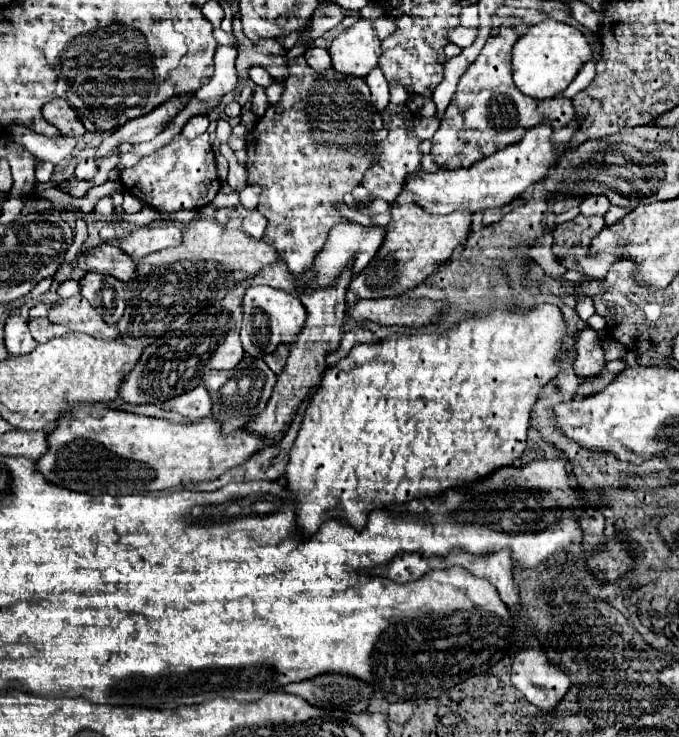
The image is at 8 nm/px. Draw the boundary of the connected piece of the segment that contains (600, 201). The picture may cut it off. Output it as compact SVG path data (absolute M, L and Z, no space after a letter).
M589 196L580 203L580 212L584 216L604 216L610 208L606 196Z

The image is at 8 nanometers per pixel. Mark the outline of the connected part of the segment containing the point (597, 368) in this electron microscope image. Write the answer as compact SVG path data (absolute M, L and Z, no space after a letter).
M584 328L576 336L576 350L578 350L578 360L574 362L574 368L580 378L594 378L606 368L608 360L604 358L602 342L592 328Z

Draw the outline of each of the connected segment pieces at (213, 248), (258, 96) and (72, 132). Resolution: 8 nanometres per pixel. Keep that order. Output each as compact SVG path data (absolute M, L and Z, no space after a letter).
M192 220L186 228L184 228L184 240L180 246L176 248L168 248L164 252L160 252L160 264L174 264L180 260L214 260L218 264L222 264L224 268L228 268L230 272L250 272L252 278L258 276L262 272L264 266L272 266L276 262L280 262L280 254L266 244L262 238L252 238L242 230L230 230L214 220Z
M258 86L258 88L256 88L256 92L254 92L252 110L254 110L254 114L260 118L260 116L266 112L266 108L268 108L268 98L266 98L266 94L264 94L264 88L262 88L262 86Z
M54 98L54 100L46 102L44 108L42 108L42 114L64 136L78 138L78 136L82 136L86 132L86 128L80 124L80 118L78 118L76 110L62 98Z

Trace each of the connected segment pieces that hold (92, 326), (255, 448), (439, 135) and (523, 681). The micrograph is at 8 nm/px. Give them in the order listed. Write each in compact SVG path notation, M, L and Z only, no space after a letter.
M84 296L56 300L48 318L56 324L66 326L72 332L84 332L104 340L120 340L118 326L108 324Z
M80 404L80 408L72 408L68 416L60 418L56 430L48 434L48 444L50 444L48 452L36 462L36 468L46 476L46 480L60 484L62 488L68 490L100 496L100 494L148 494L188 482L214 480L222 476L226 470L248 462L256 452L260 452L266 446L266 440L264 436L252 434L244 428L238 428L222 436L222 426L214 416L176 424L166 418L138 416L104 404L92 406Z
M502 26L500 34L486 40L478 58L462 74L456 94L432 138L432 158L438 166L460 168L474 164L480 156L490 156L520 140L520 136L534 124L540 124L540 120L552 120L554 128L562 128L572 120L574 106L568 98L550 98L548 106L534 106L534 100L514 86L510 58L516 38L518 34L510 30L510 26Z
M532 636L526 652L520 652L512 664L512 684L540 710L552 710L570 686L570 678L552 666Z

